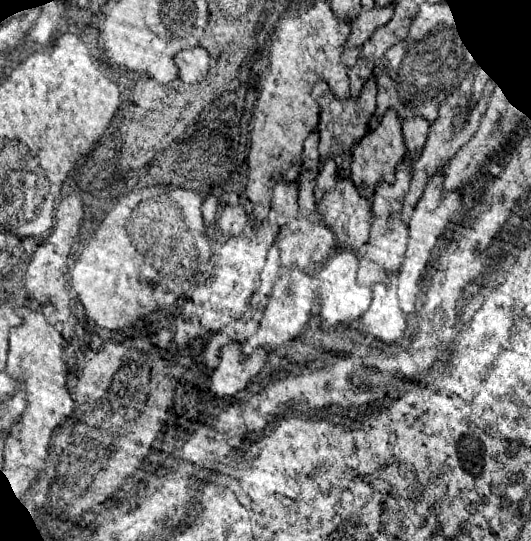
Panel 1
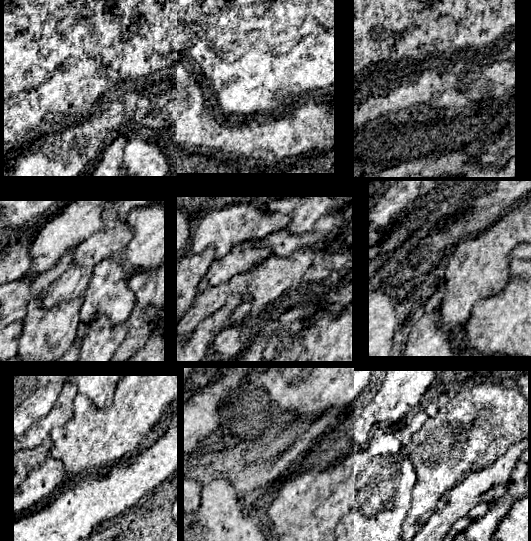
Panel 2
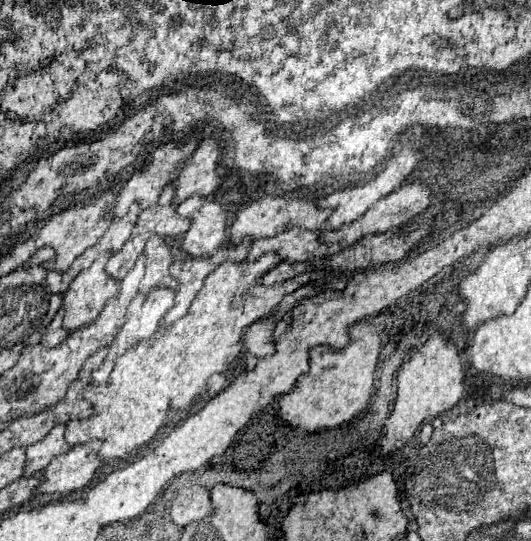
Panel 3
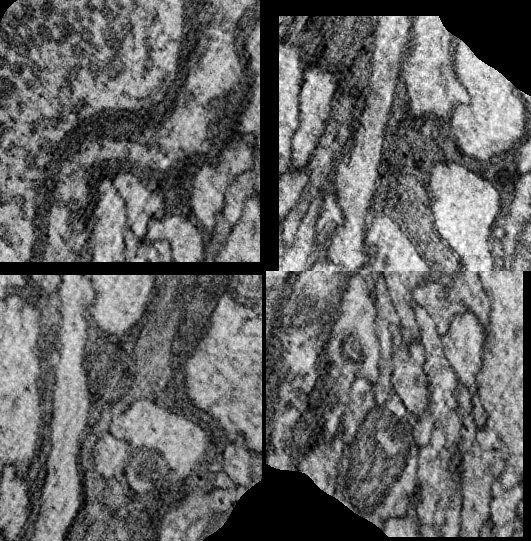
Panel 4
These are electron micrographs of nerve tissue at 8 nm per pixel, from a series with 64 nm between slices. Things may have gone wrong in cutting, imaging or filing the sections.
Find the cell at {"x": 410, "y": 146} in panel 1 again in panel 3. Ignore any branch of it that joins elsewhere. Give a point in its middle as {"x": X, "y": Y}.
{"x": 57, "y": 333}

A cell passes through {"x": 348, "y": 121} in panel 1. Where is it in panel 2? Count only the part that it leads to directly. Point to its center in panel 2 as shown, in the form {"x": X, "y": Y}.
{"x": 100, "y": 383}

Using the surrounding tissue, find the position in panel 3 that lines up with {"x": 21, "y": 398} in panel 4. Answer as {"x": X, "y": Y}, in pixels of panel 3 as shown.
{"x": 175, "y": 399}

